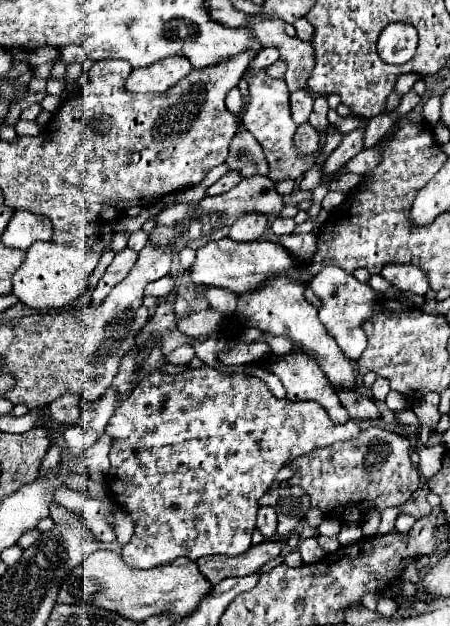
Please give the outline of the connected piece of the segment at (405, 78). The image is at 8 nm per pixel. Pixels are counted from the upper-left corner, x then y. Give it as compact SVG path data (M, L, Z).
M401 74L399 78L397 78L397 84L395 84L395 92L399 94L399 96L403 96L403 94L407 94L411 88L413 88L413 84L419 80L419 74Z

